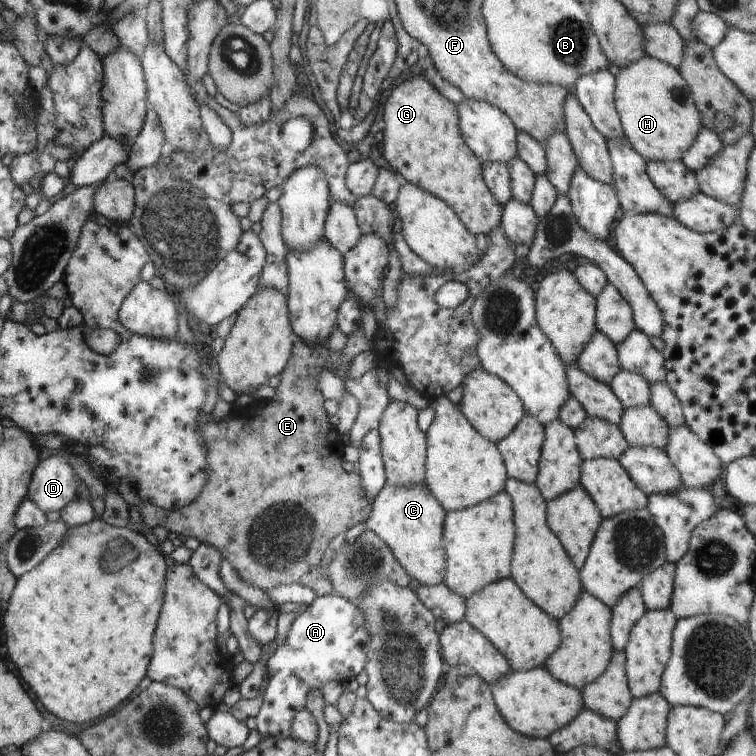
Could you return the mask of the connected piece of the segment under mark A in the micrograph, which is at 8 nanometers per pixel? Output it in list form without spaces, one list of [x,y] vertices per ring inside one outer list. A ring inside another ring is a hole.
[[[334,592],[318,595],[305,612],[297,615],[284,644],[277,646],[265,664],[268,666],[268,684],[262,694],[262,706],[255,716],[256,730],[260,736],[291,736],[294,712],[304,708],[308,690],[322,689],[326,682],[346,684],[354,680],[366,664],[368,642],[370,636],[366,630],[366,618],[355,603]]]

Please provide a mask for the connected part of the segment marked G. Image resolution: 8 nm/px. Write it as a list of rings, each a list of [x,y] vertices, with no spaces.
[[[424,73],[404,80],[388,96],[384,103],[383,120],[386,127],[383,133],[383,156],[394,170],[418,188],[431,192],[435,197],[443,200],[456,213],[462,224],[470,234],[486,235],[493,228],[501,224],[503,206],[498,204],[496,197],[486,186],[483,177],[483,168],[479,158],[464,142],[458,124],[457,106],[440,94],[434,85],[428,82]]]

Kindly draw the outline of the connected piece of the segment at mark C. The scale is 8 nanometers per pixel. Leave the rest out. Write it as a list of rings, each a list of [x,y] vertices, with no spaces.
[[[426,483],[410,488],[384,485],[372,501],[372,512],[365,520],[366,528],[375,532],[387,545],[400,566],[412,580],[422,586],[444,582],[446,556],[443,541],[443,524],[447,512],[432,496]]]

